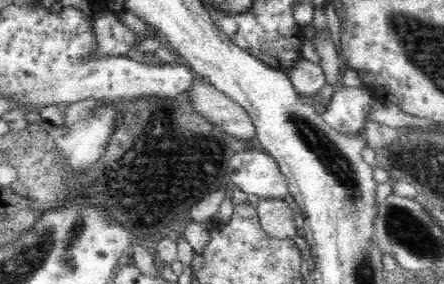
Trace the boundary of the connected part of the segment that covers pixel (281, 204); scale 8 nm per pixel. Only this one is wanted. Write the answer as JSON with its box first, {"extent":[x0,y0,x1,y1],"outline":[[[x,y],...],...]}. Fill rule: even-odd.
{"extent":[257,198,297,239],"outline":[[[259,198],[257,212],[259,223],[269,236],[276,239],[297,238],[295,225],[295,212],[285,199],[278,198]]]}

